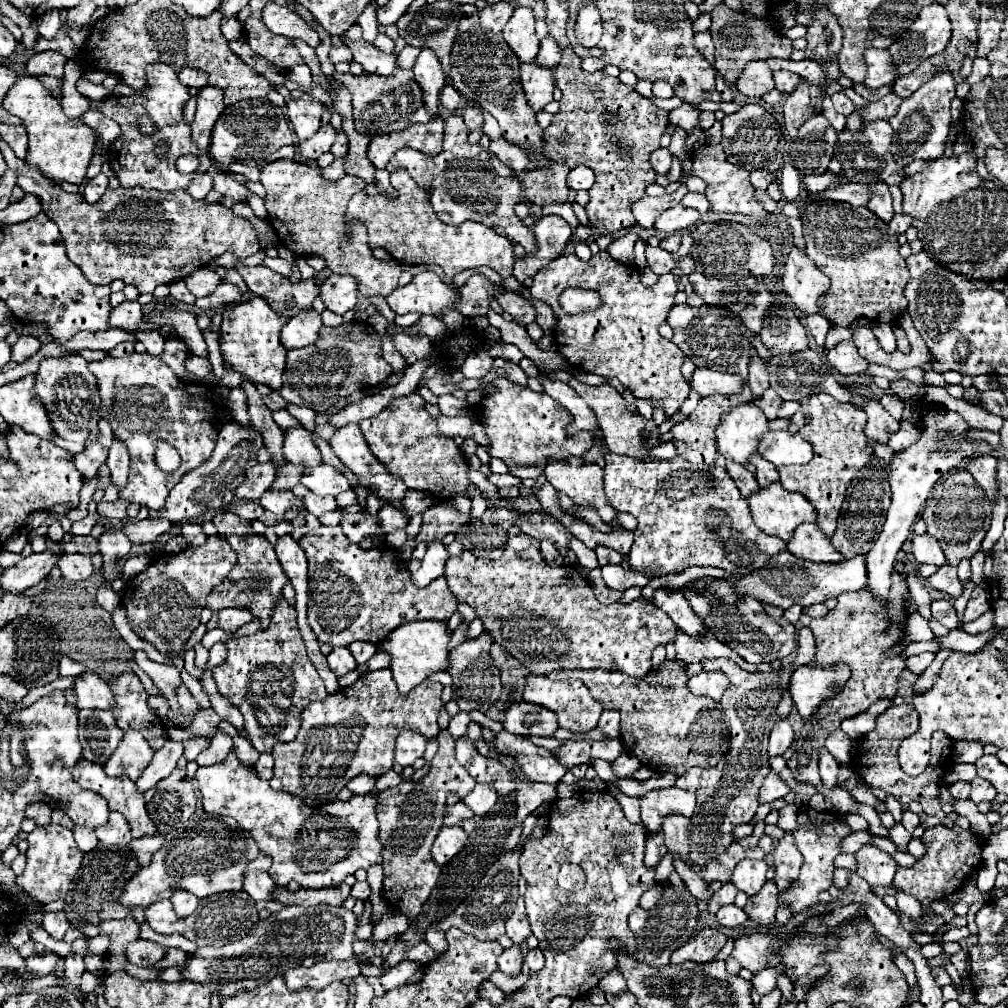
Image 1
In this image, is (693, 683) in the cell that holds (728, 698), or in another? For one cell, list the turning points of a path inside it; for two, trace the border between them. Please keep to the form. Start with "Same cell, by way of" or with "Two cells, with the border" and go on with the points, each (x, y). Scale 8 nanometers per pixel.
Two cells, with the border (704, 671), (720, 671), (723, 672), (730, 679), (732, 686), (729, 687), (729, 691), (727, 691), (721, 697), (720, 703)

